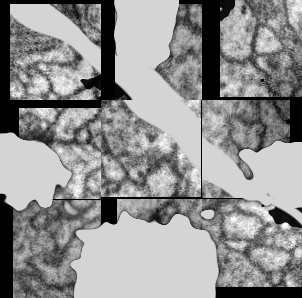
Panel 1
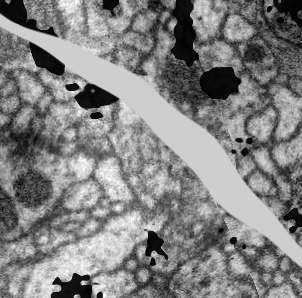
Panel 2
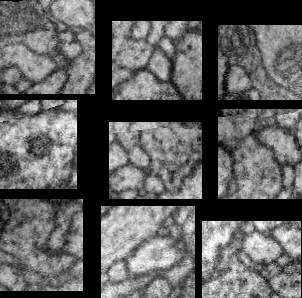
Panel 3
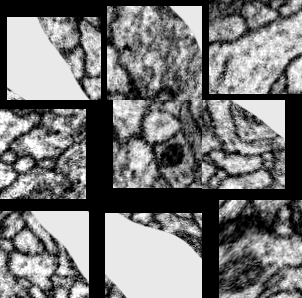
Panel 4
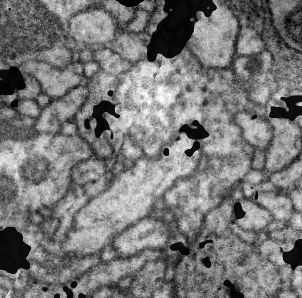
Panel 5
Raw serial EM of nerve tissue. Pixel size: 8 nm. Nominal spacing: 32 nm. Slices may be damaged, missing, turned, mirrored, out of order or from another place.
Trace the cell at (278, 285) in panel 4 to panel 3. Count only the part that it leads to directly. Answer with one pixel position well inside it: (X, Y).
(128, 178)

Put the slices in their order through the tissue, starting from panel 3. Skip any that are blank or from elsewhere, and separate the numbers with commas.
3, 5, 1, 2, 4

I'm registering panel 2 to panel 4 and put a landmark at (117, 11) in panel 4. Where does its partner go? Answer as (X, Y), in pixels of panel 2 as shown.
(117, 122)

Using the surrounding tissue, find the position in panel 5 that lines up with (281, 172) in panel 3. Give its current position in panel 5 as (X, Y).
(251, 151)

